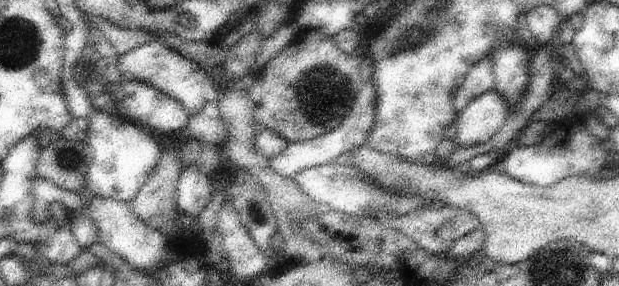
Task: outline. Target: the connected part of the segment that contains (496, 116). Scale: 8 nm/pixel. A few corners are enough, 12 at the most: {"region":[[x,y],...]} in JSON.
{"region":[[491,89],[461,112],[453,141],[485,143],[510,113]]}

